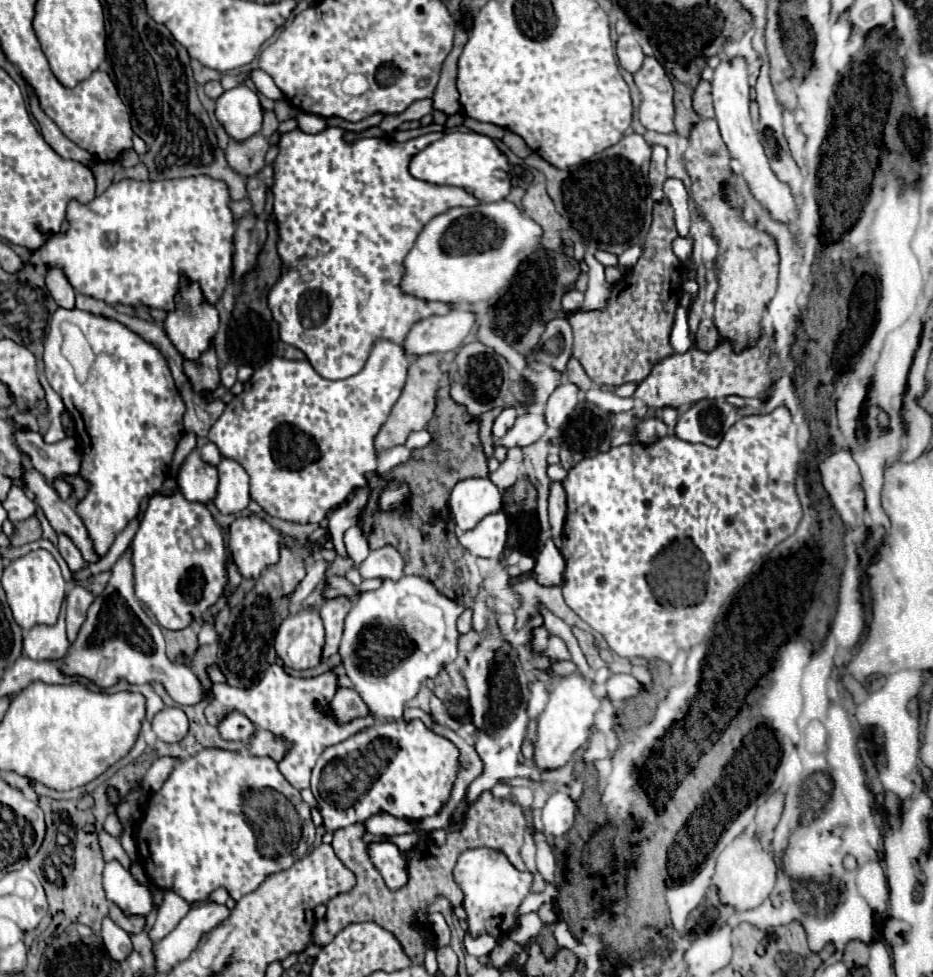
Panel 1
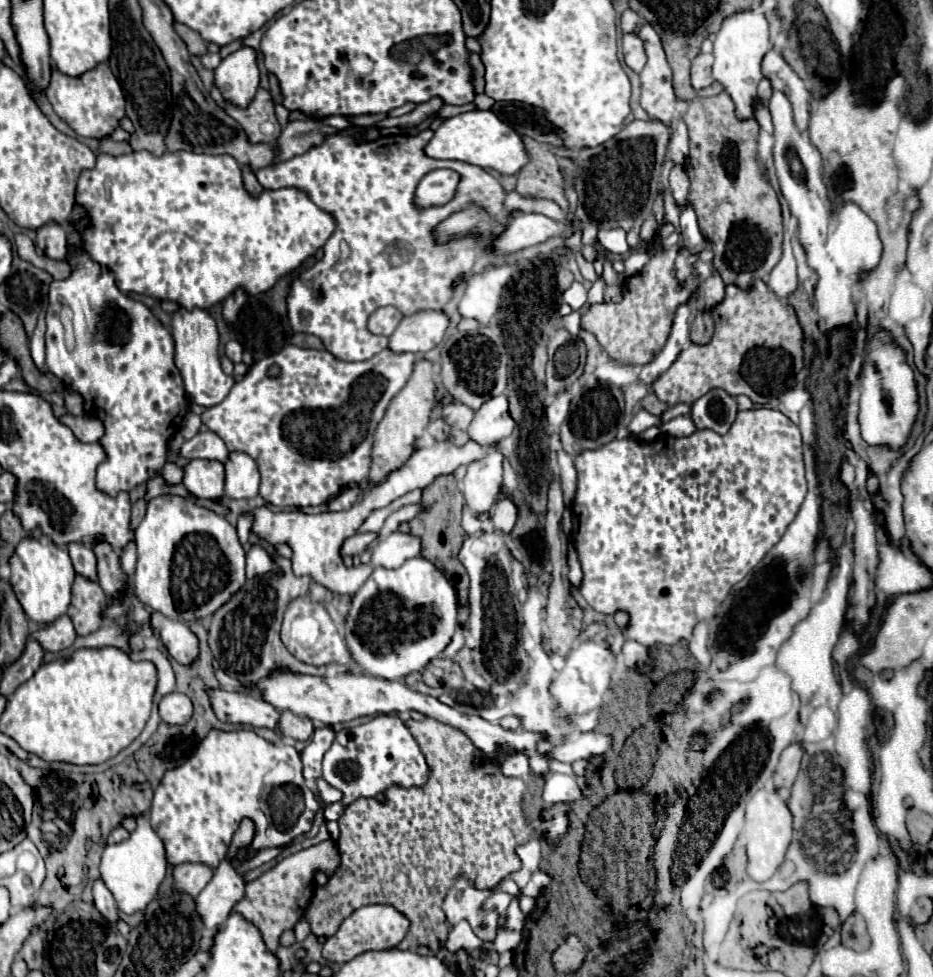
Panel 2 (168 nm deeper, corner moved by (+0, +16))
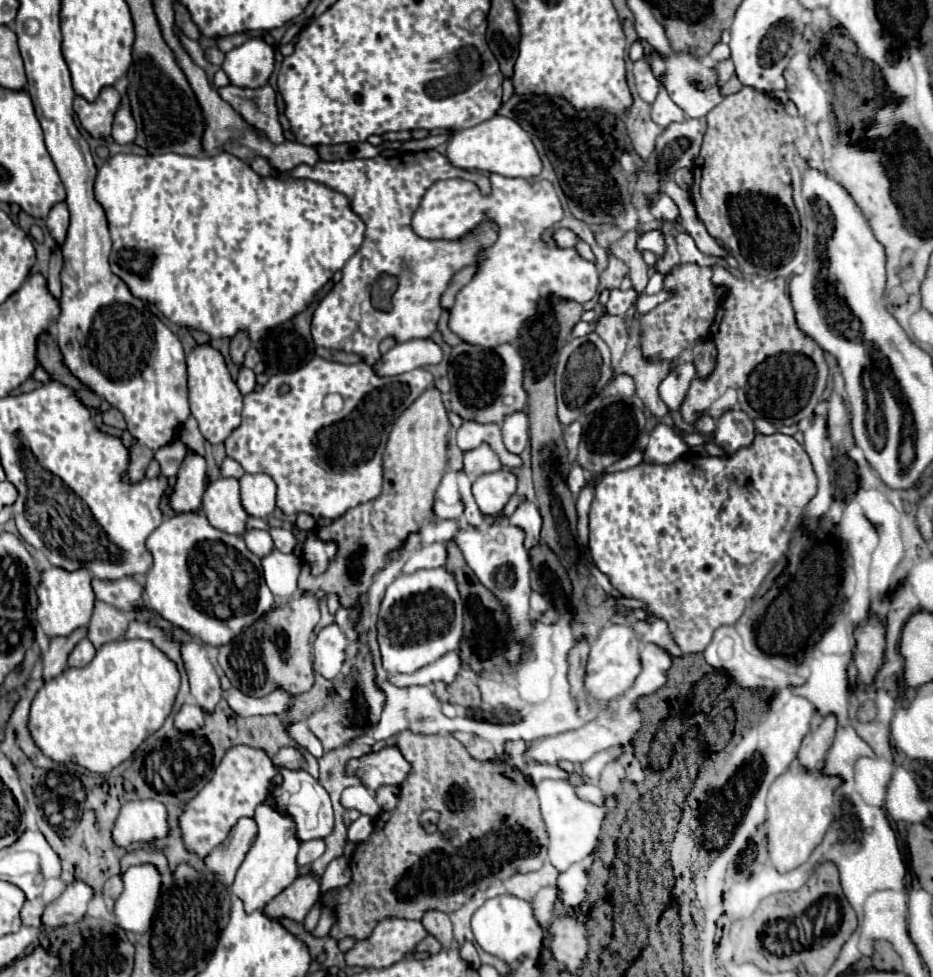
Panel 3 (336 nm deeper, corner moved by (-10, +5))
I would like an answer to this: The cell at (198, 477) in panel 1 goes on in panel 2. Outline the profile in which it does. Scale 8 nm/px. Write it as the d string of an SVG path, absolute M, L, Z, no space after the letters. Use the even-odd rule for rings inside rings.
M191 460L185 466L185 488L197 496L207 500L223 498L223 484L225 484L225 468L221 462L211 460Z

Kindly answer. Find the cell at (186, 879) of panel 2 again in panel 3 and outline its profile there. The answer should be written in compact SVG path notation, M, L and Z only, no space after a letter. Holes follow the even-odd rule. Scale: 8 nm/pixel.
M239 819L239 823L231 829L229 837L211 851L205 859L205 867L225 885L229 887L235 879L235 871L243 863L245 853L251 847L251 839L255 839L255 821Z

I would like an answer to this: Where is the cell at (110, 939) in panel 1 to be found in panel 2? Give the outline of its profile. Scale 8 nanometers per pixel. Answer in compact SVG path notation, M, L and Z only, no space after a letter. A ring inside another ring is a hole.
M101 878L93 882L93 904L95 904L95 908L97 908L109 922L117 922L117 920L119 920L113 894L107 890L107 886L103 884Z

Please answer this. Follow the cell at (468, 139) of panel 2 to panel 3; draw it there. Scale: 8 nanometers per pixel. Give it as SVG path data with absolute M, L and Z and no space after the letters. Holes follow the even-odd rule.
M495 115L493 119L487 119L475 127L457 131L447 143L447 159L451 165L461 169L499 173L503 177L531 179L541 173L541 159L529 133L523 131L513 119L501 115Z

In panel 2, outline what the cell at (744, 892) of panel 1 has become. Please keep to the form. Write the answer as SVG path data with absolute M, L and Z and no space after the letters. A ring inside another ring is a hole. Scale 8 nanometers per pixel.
M765 788L759 790L747 804L747 816L745 816L745 842L747 842L747 856L749 856L749 866L747 874L757 880L765 882L769 880L779 864L785 858L785 852L791 844L793 838L793 814L787 806L787 800L791 796L789 788Z

